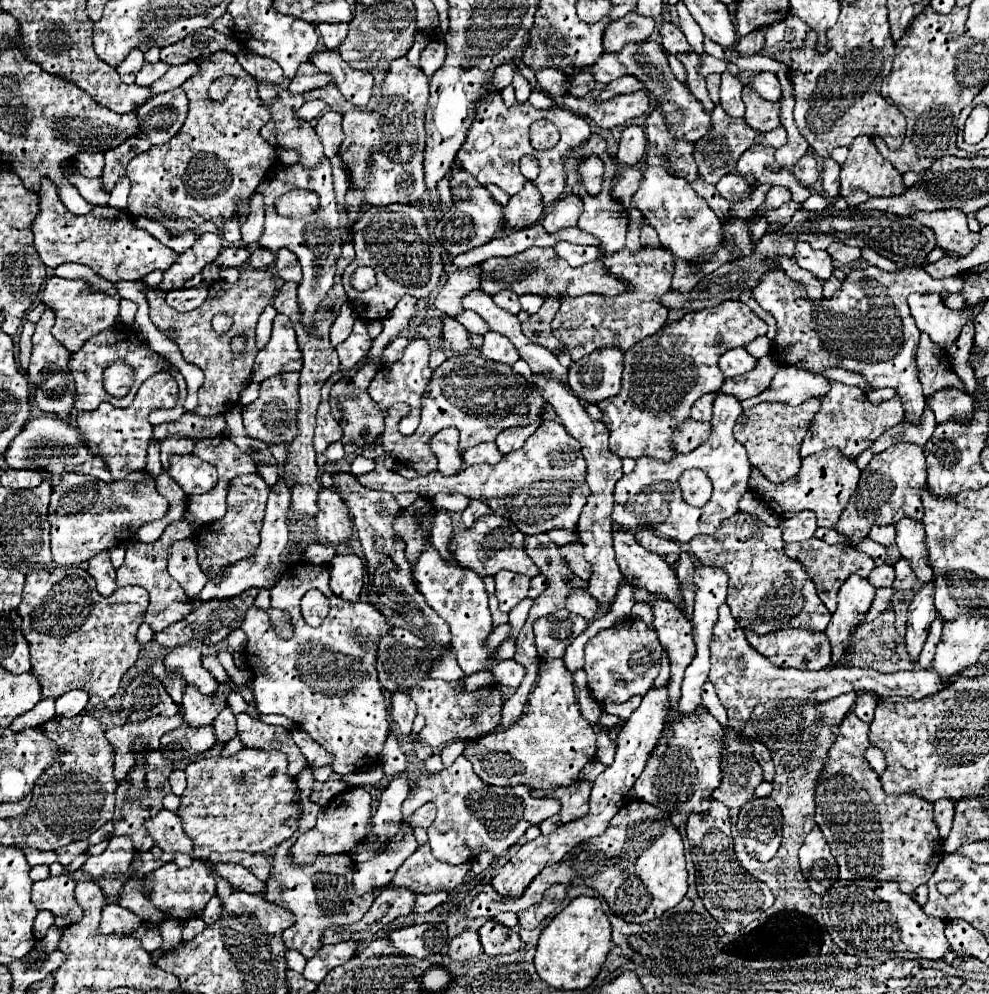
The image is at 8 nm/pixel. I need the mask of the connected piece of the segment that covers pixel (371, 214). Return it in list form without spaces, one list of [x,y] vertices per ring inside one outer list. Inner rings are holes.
[[[410,204],[376,206],[362,214],[362,220],[354,226],[356,258],[342,274],[342,286],[348,294],[348,302],[362,320],[384,320],[404,296],[428,298],[444,272],[438,242],[430,236],[424,212]],[[358,266],[372,266],[376,270],[376,286],[370,292],[356,292],[350,286],[350,276]]]

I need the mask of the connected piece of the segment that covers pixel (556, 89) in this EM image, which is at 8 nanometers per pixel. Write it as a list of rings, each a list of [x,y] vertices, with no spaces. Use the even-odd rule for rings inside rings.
[[[544,68],[544,70],[538,70],[538,72],[536,72],[536,78],[538,78],[538,86],[540,86],[544,92],[548,92],[552,98],[562,96],[562,94],[566,92],[568,76],[566,76],[562,70]]]

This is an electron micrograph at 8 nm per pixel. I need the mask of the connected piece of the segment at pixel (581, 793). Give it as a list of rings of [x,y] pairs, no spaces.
[[[576,780],[572,786],[556,788],[552,794],[548,794],[550,798],[560,798],[562,810],[560,810],[556,816],[552,816],[552,818],[548,818],[548,820],[544,820],[544,822],[540,824],[542,834],[550,834],[550,832],[554,832],[558,826],[568,824],[568,822],[572,822],[572,820],[576,820],[576,818],[586,816],[590,790],[592,790],[592,784],[590,784],[590,782]]]

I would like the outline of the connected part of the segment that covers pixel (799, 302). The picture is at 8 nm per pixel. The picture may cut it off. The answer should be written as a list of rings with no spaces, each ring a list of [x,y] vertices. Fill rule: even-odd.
[[[770,266],[762,274],[762,278],[760,278],[758,286],[752,290],[752,294],[754,294],[754,300],[776,318],[778,332],[776,332],[776,338],[770,348],[770,356],[776,364],[798,366],[812,374],[820,374],[824,368],[844,368],[844,370],[858,372],[868,380],[868,384],[872,388],[894,388],[896,394],[902,398],[906,422],[920,424],[920,418],[926,408],[926,398],[922,394],[922,384],[918,380],[916,362],[914,362],[920,330],[916,328],[914,318],[910,316],[906,298],[912,292],[940,294],[944,291],[960,292],[962,288],[964,288],[964,280],[961,274],[934,280],[930,274],[926,274],[924,270],[920,270],[916,266],[902,268],[898,274],[888,274],[882,270],[874,270],[874,266],[868,266],[868,268],[848,272],[842,288],[830,300],[822,298],[822,300],[814,302],[808,298],[808,294],[804,292],[804,288],[798,282],[794,282],[792,278],[788,278],[784,274],[784,270],[780,270],[778,266]]]

